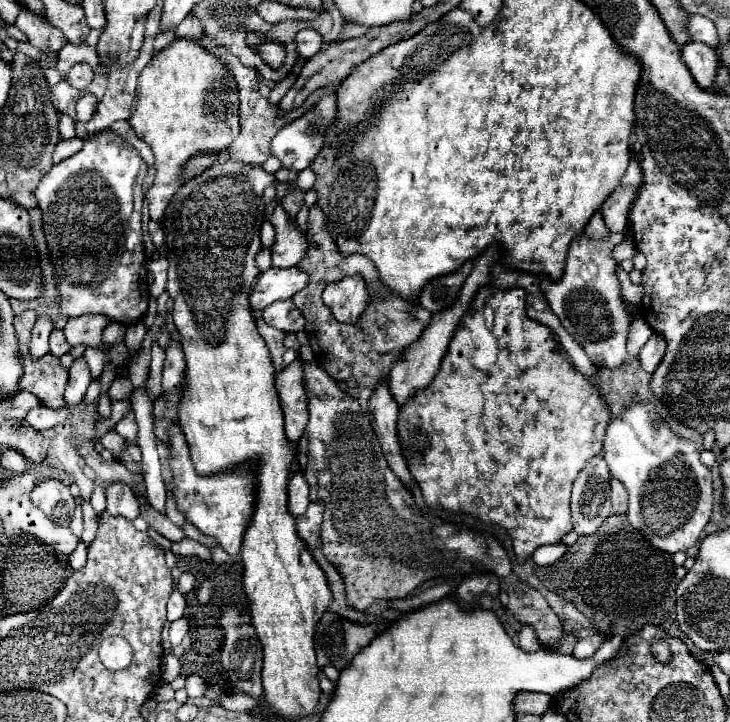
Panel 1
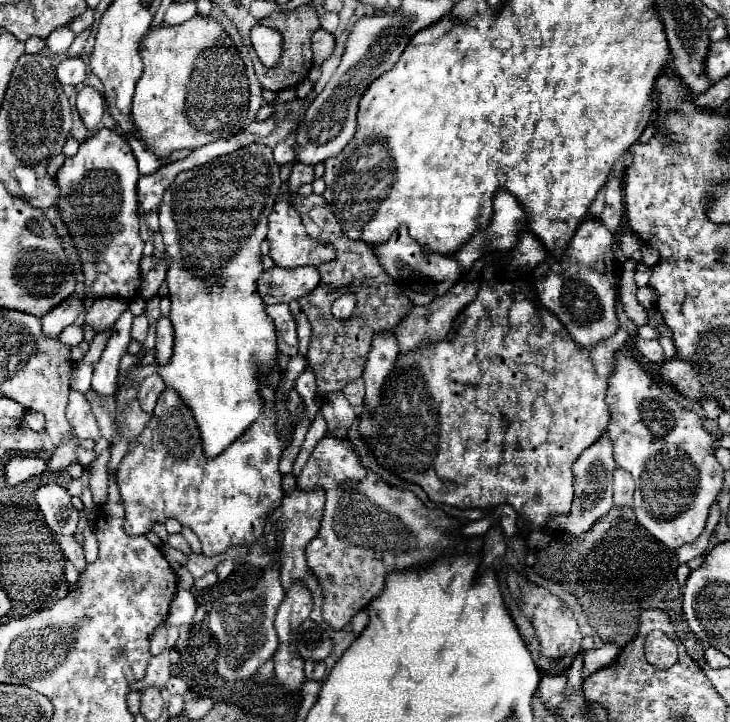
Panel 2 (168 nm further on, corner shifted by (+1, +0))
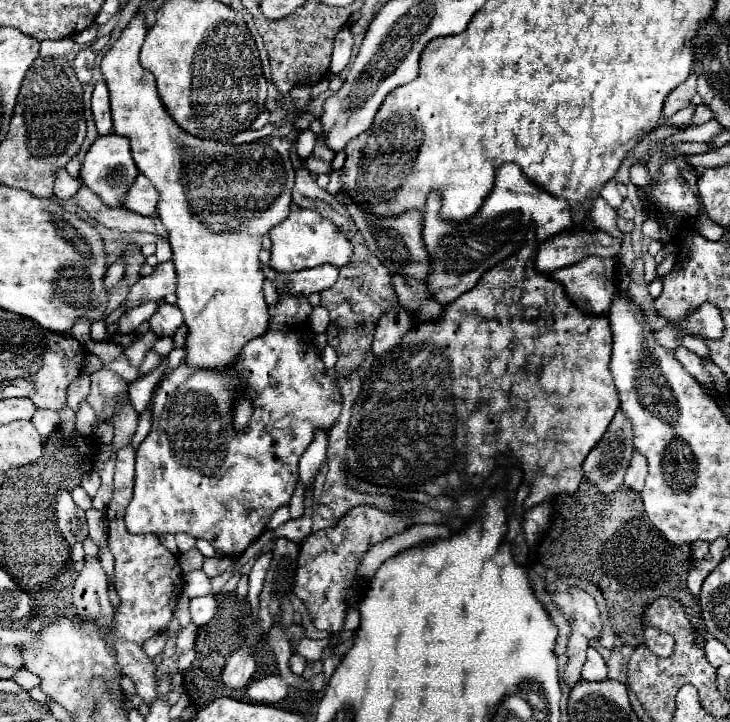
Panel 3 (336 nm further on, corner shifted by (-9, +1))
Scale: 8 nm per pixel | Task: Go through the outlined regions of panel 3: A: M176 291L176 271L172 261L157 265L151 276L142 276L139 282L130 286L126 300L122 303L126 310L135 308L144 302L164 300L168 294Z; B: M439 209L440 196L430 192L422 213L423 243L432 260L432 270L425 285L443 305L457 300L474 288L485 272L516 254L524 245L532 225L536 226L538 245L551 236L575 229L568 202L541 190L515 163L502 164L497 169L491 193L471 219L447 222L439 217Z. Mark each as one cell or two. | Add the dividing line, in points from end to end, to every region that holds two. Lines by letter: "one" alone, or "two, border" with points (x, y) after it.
A: one
B: one

